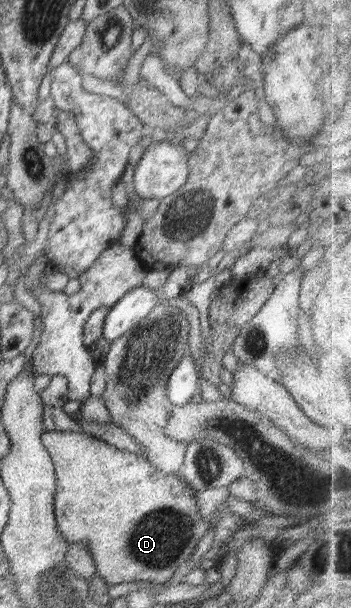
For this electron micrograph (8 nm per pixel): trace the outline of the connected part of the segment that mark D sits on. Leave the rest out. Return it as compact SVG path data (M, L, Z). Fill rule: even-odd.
M45 430L42 443L54 462L57 491L53 512L58 531L69 544L86 544L96 566L96 576L106 583L145 581L150 585L166 583L183 561L191 558L194 548L210 523L200 515L196 491L179 475L166 474L143 456L120 451L94 436L72 431Z

